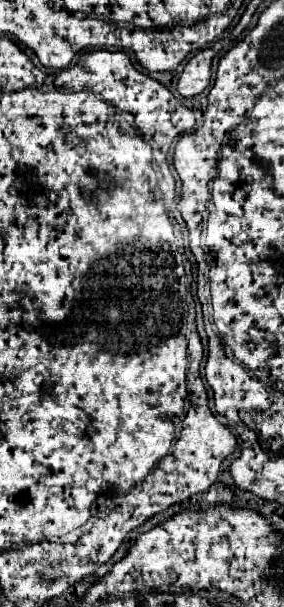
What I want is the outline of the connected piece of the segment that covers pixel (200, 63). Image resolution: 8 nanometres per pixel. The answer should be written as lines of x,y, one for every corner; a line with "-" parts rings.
207,48
207,50
197,52
187,62
187,66
185,66
185,70
183,70
181,78
179,78
179,84
177,84
177,90
179,90
181,96
185,96
185,98
197,96
209,86
213,58
215,58
215,52
211,48

